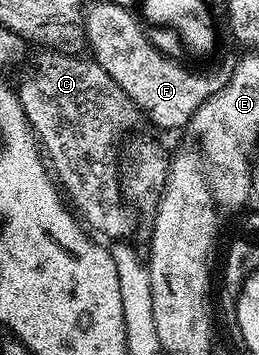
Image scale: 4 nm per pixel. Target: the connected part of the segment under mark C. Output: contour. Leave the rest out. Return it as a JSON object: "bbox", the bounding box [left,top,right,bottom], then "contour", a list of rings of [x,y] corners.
{"bbox":[18,50,142,241],"contour":[[[40,50],[33,58],[32,65],[25,70],[20,84],[18,83],[18,95],[28,124],[36,133],[43,155],[75,215],[97,237],[108,236],[109,241],[127,241],[130,237],[128,235],[136,228],[138,216],[132,205],[124,199],[124,189],[121,187],[120,143],[123,142],[124,135],[131,128],[138,127],[140,120],[142,121],[140,109],[116,85],[114,78],[110,78],[110,74],[106,74],[106,70],[98,66],[96,60],[84,54],[70,52]]]}

